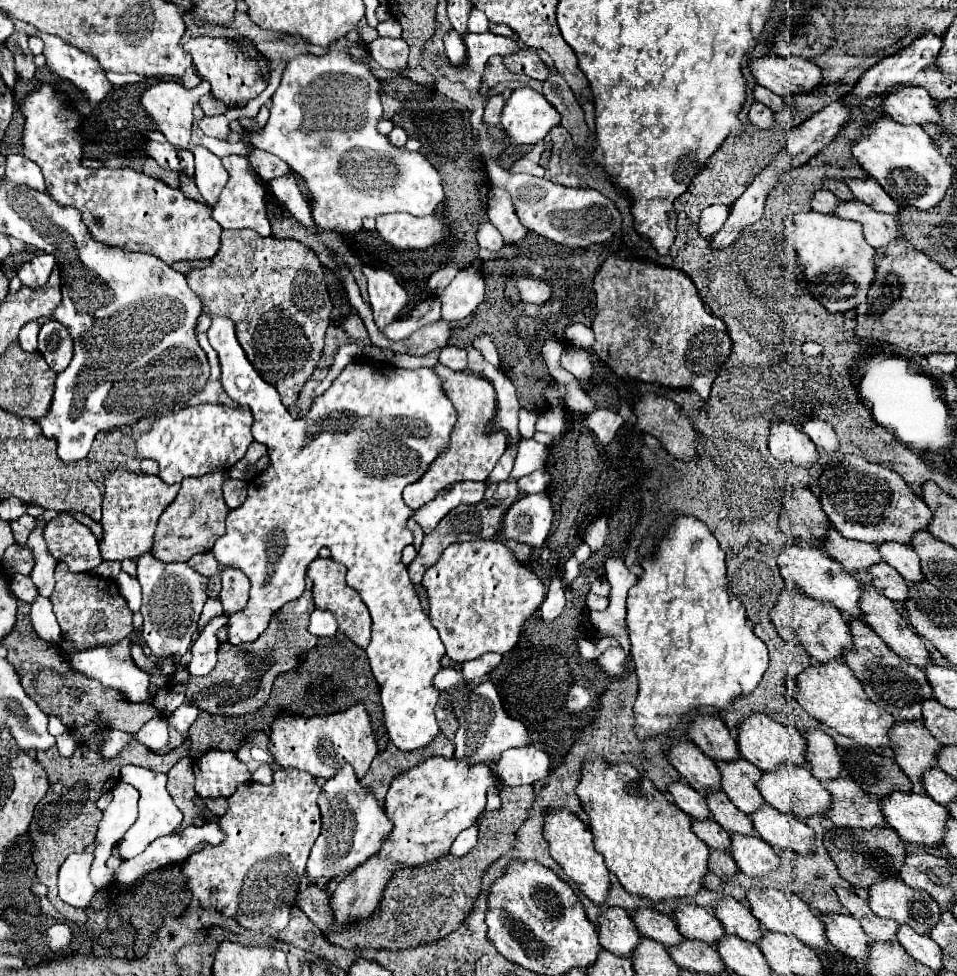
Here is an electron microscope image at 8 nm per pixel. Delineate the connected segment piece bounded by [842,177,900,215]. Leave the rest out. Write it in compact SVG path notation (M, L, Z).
M846 177L846 179L842 179L842 181L850 187L852 195L854 195L858 201L870 205L874 211L898 215L898 209L900 209L900 207L892 201L890 195L886 195L886 191L884 191L882 187L878 187L878 183L876 183L872 177L868 177L866 181L864 181L864 179Z

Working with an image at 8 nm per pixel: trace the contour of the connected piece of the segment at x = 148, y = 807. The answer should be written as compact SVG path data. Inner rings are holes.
M124 765L124 767L122 767L122 773L120 773L120 781L130 783L140 794L138 819L136 819L136 823L126 831L122 843L118 845L120 857L122 857L122 859L132 859L132 857L140 855L152 841L156 841L156 839L162 837L162 835L170 835L176 827L180 827L180 823L182 823L182 813L180 813L180 809L174 805L174 801L172 801L172 797L170 797L166 789L166 773L154 773L154 771L144 769L144 767Z

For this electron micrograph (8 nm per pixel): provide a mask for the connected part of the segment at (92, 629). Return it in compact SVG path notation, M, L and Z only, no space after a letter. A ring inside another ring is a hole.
M66 563L56 565L56 587L50 595L54 615L62 627L62 637L70 637L78 647L110 645L128 637L132 627L132 611L126 607L126 599L118 593L114 579L100 579L96 575L72 573Z

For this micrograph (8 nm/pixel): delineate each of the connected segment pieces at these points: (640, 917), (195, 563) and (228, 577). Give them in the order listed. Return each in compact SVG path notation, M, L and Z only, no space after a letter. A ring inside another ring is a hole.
M636 909L632 913L632 921L634 921L636 929L640 931L640 935L650 937L650 939L662 943L664 947L674 947L684 939L678 933L672 917L666 917L654 909Z
M212 553L194 555L188 563L192 565L192 569L196 569L198 573L202 573L202 575L206 575L206 577L210 577L210 575L214 575L214 573L218 571L218 561L214 559Z
M226 569L222 571L222 593L220 601L224 605L224 613L232 615L234 611L240 611L246 605L248 599L248 577L238 569Z

